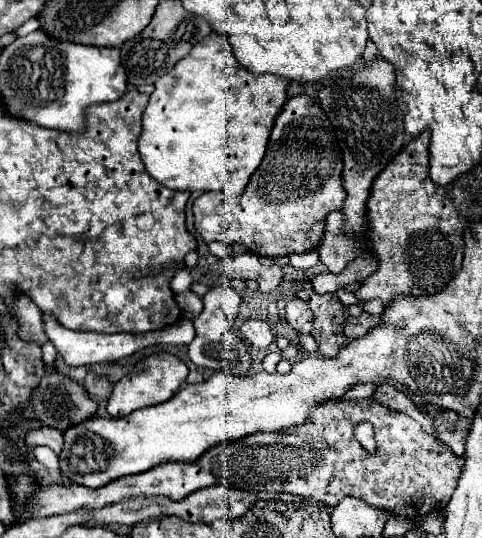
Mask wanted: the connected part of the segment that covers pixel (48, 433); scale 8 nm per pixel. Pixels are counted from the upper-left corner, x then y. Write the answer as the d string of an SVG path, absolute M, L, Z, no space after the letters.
M41 426L29 430L25 436L25 444L28 448L48 446L58 455L63 448L64 441L60 431Z

